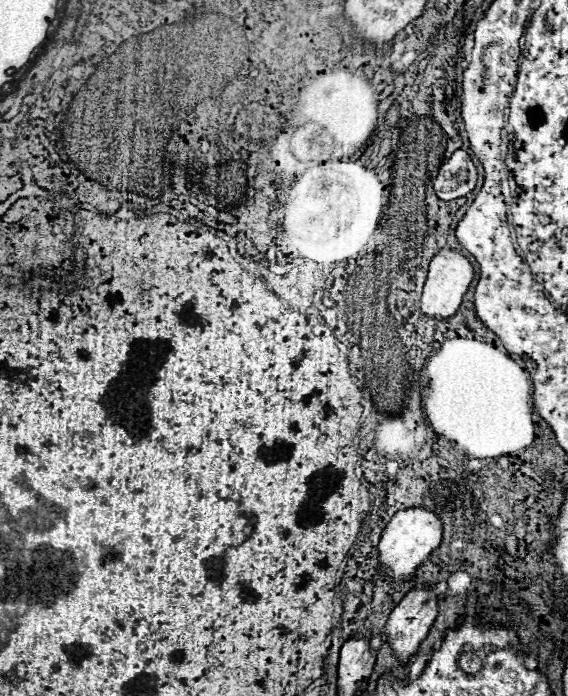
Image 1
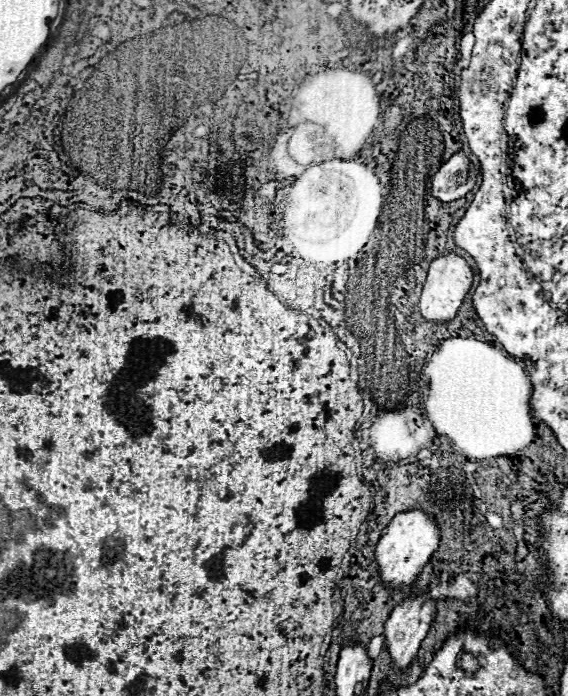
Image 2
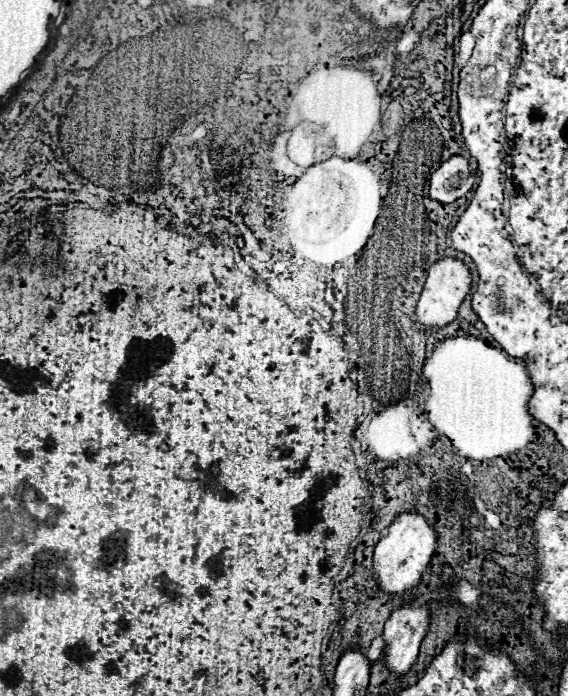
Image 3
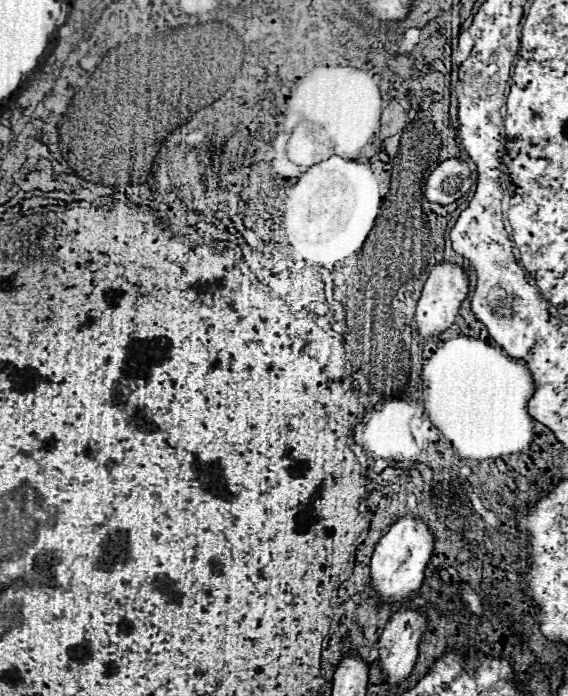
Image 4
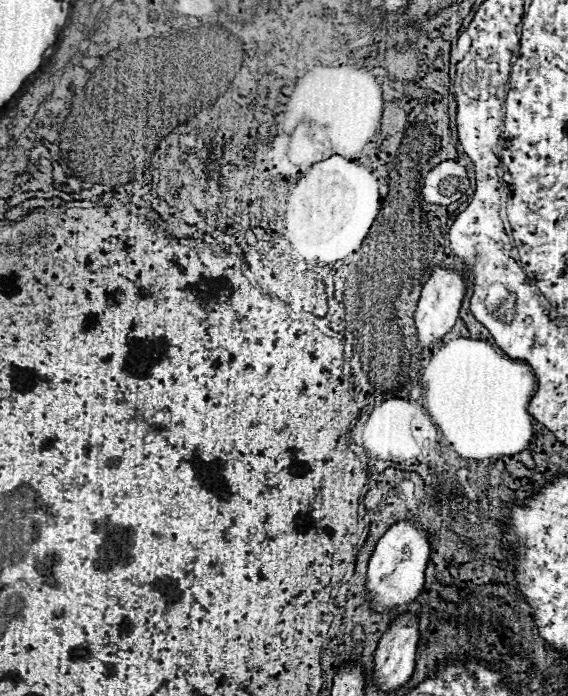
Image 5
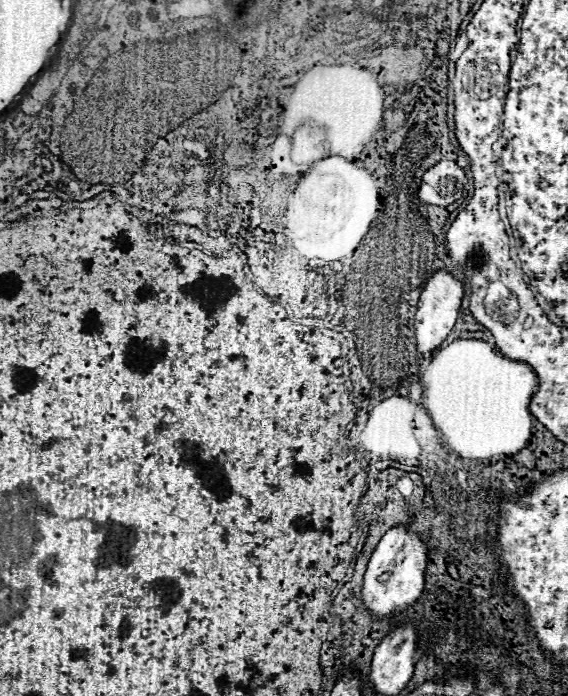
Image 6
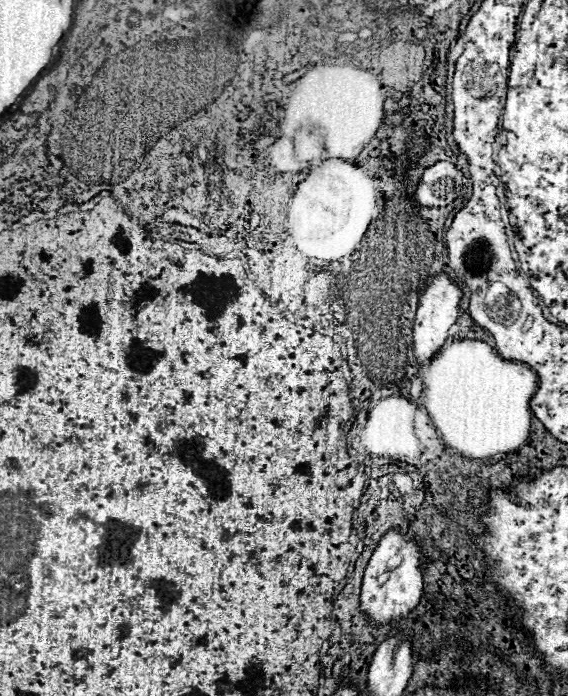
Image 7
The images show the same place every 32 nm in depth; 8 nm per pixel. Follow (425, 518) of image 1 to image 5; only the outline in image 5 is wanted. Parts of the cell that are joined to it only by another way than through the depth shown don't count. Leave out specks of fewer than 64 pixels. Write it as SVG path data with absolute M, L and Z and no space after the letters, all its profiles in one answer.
M400 520L388 528L388 532L378 540L368 564L366 598L376 612L390 610L394 606L404 608L408 602L416 600L424 584L424 570L430 560L430 538L428 532L412 520Z

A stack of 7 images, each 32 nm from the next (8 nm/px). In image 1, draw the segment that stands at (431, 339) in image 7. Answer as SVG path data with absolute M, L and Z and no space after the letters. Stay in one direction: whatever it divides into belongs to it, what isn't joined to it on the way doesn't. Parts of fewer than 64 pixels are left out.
M442 248L430 262L430 272L428 280L424 284L424 294L422 294L422 312L430 318L444 320L448 316L454 316L458 306L462 304L462 296L468 292L468 286L474 278L474 266L468 262L468 258L452 248Z

